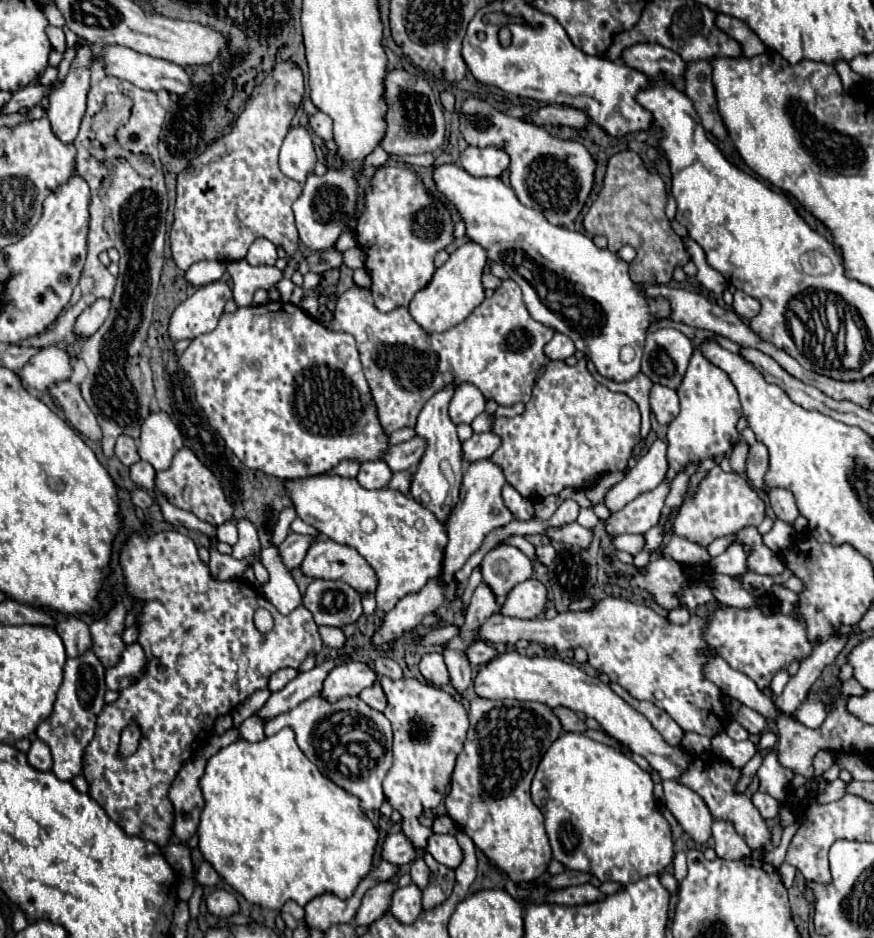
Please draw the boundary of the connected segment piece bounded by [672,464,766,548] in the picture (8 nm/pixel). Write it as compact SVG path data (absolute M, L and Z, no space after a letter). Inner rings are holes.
M718 464L708 470L708 474L700 480L696 492L688 498L684 498L674 524L672 532L676 536L684 536L686 540L696 540L700 546L708 546L716 538L722 538L726 534L736 534L744 526L758 526L764 520L764 500L758 496L758 492L750 486L748 480L744 480L736 472L724 472Z

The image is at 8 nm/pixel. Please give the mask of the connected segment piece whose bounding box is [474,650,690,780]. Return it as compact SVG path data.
M514 650L504 652L478 670L474 678L474 690L480 698L488 700L500 700L500 698L534 700L550 708L566 706L574 712L582 712L584 716L598 720L604 732L624 742L632 752L644 756L650 762L650 766L660 774L662 780L676 780L690 764L690 754L684 748L680 746L674 748L666 744L664 738L652 728L652 724L630 704L626 704L620 696L616 696L608 688L608 684L604 684L600 678L586 674L574 664L566 664L564 660L538 658L538 656L528 658Z

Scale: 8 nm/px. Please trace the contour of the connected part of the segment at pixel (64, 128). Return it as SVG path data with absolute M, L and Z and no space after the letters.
M76 40L76 56L70 64L68 76L60 88L50 94L48 118L52 122L54 134L70 144L78 134L80 120L86 110L86 94L90 88L90 66L92 50L84 40Z

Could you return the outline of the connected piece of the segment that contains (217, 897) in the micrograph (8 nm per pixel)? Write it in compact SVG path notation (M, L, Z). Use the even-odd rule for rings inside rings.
M214 890L214 892L208 896L206 906L208 906L208 910L210 910L212 914L216 914L216 916L220 916L220 918L232 916L232 914L238 912L238 902L236 902L236 898L234 898L230 892L226 892L226 890Z

